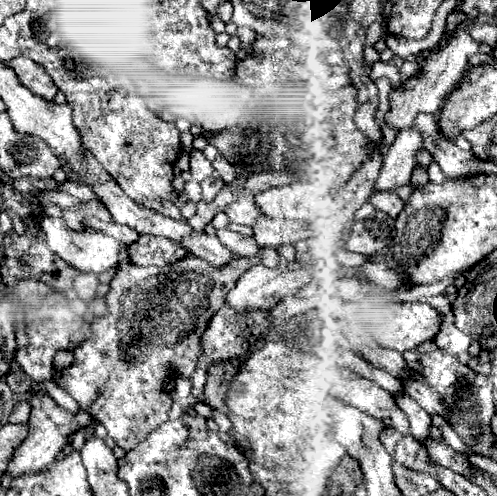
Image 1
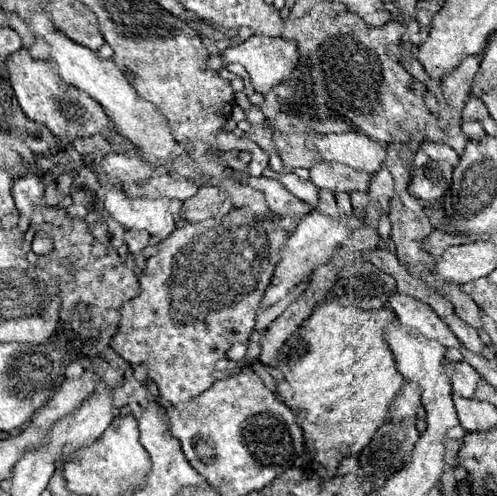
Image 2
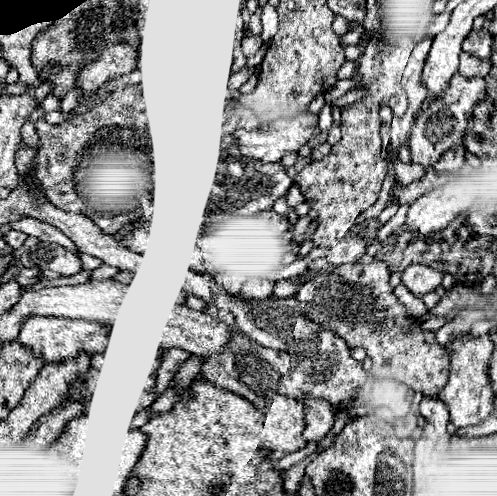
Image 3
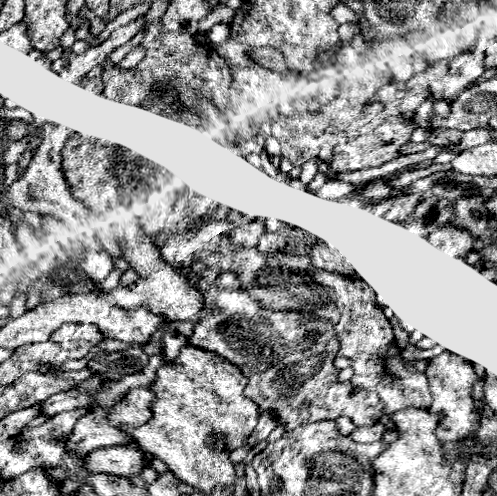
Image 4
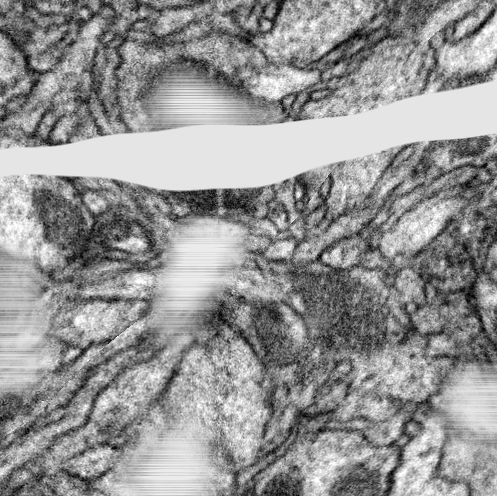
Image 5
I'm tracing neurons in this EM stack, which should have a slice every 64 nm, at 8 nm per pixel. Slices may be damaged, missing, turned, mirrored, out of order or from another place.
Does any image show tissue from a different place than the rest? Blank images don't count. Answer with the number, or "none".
none

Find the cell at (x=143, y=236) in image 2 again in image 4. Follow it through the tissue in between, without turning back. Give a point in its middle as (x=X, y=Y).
(x=451, y=243)

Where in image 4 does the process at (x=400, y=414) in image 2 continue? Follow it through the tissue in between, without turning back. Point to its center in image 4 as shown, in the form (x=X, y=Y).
(x=169, y=489)

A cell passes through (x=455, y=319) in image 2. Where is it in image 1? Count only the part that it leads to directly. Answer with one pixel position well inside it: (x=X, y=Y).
(x=418, y=421)

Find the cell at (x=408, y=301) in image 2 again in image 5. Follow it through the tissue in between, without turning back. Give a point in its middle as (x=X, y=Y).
(x=118, y=402)

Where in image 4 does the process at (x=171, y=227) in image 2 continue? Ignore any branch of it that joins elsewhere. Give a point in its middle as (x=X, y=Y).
(x=489, y=160)

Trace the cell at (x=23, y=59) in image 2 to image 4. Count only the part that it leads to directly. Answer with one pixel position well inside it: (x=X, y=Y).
(x=489, y=98)

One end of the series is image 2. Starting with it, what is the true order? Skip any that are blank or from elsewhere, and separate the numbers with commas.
2, 1, 5, 3, 4

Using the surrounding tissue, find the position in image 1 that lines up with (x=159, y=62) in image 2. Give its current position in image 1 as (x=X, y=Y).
(x=102, y=102)

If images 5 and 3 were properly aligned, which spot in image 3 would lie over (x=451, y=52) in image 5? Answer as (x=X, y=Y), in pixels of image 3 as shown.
(x=409, y=85)

